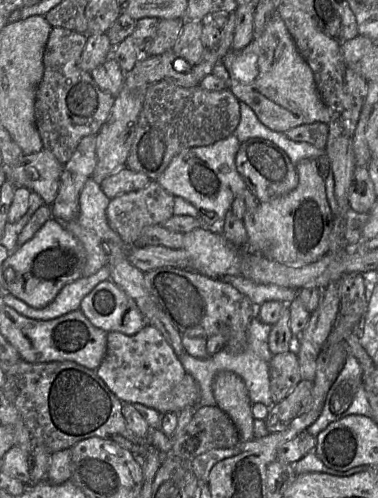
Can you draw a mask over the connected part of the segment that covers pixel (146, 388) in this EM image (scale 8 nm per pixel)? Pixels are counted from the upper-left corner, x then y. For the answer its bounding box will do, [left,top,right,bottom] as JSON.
[95,324,186,414]

